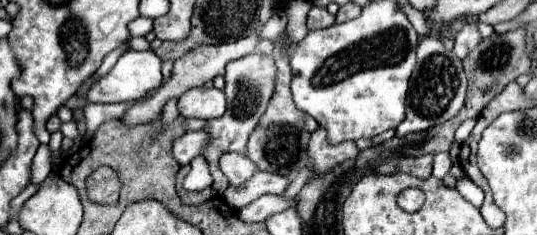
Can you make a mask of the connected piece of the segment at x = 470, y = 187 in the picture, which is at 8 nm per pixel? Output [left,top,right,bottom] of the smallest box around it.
[457,178,485,206]

